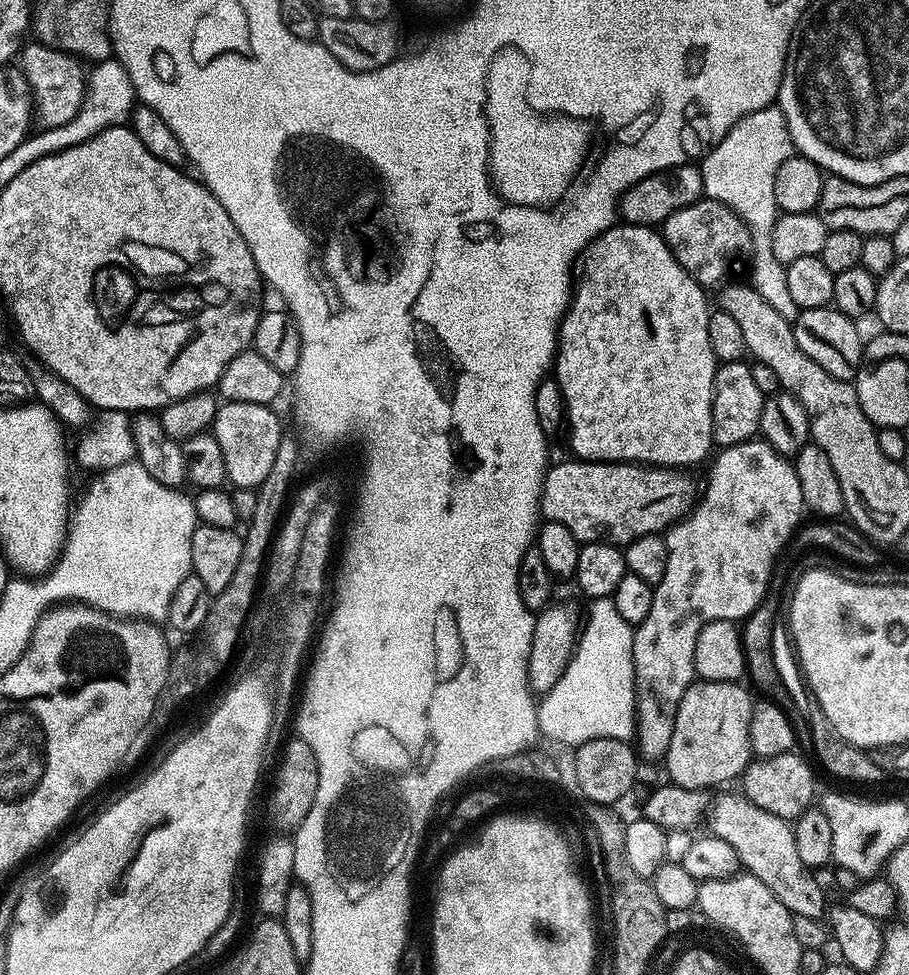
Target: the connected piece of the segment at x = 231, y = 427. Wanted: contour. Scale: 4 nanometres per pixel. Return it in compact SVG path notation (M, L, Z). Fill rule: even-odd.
M224 402L217 407L216 420L210 432L215 436L218 446L222 446L222 458L226 462L229 485L255 490L269 473L282 433L280 420L272 411L269 405L250 402Z

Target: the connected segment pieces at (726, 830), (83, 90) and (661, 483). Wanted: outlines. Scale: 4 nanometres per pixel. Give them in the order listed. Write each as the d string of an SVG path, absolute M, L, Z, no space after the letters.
M724 792L717 800L711 801L706 812L707 831L722 838L722 842L730 842L741 865L770 886L774 898L778 898L778 902L782 902L793 916L821 919L825 915L824 888L812 877L815 876L813 869L807 868L798 855L793 825L762 810L762 806L754 806L747 796L736 792Z
M30 42L23 45L18 56L18 64L32 88L34 110L38 120L44 128L66 126L70 118L74 118L84 105L84 99L89 91L89 73L84 72L85 61L79 56L64 51L63 48L54 48L51 44Z
M579 458L555 464L544 474L539 515L544 520L562 522L574 538L585 544L607 541L623 546L651 532L663 533L689 511L694 500L692 484L680 470L641 466L635 462L589 462Z

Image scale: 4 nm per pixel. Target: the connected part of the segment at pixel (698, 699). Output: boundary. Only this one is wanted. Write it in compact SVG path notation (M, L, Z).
M697 679L693 682L678 702L674 718L674 734L670 734L670 746L664 753L663 763L668 763L667 779L683 788L709 790L715 784L724 784L727 780L743 777L744 769L753 759L750 738L753 698L748 697L745 685L740 682L710 682Z

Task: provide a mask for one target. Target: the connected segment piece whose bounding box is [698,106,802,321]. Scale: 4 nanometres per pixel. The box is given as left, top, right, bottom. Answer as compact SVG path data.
M778 106L754 110L754 114L746 114L715 146L708 149L699 161L702 174L704 196L725 204L730 210L737 212L748 225L752 233L752 279L751 285L766 303L778 310L782 318L795 321L801 309L794 302L790 289L786 286L786 266L774 258L772 249L772 231L778 219L778 209L774 198L774 178L778 178L778 170L782 162L786 162L794 154L790 130L782 110Z

